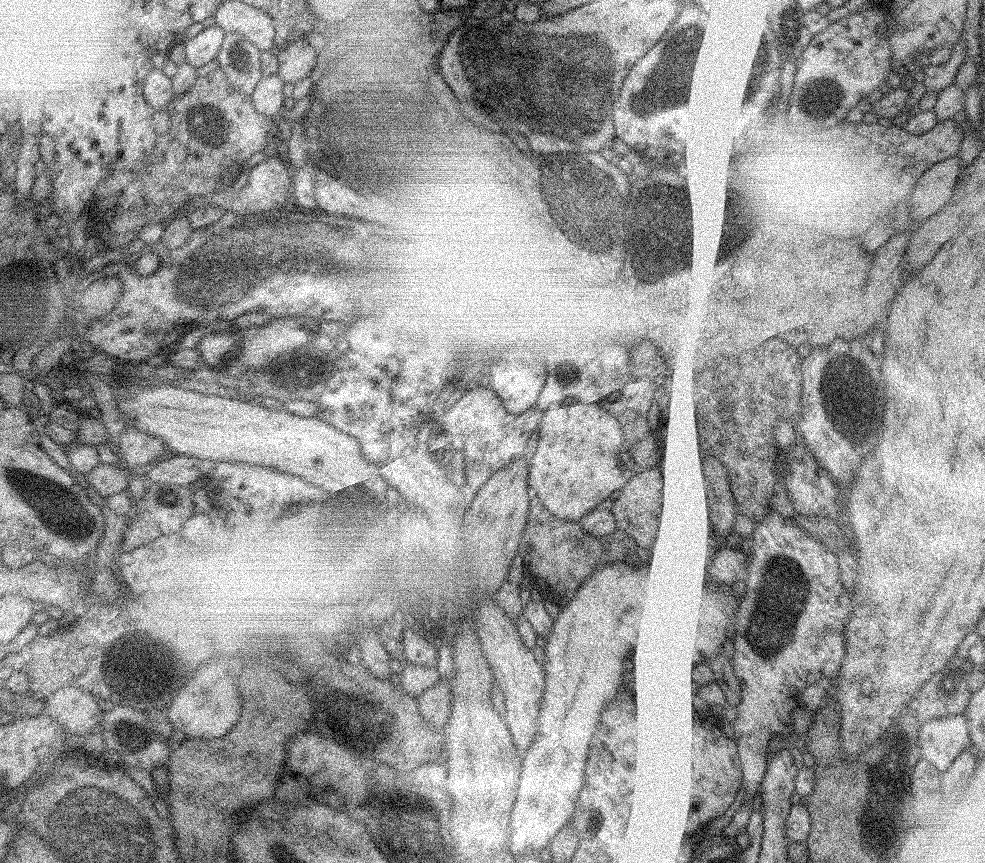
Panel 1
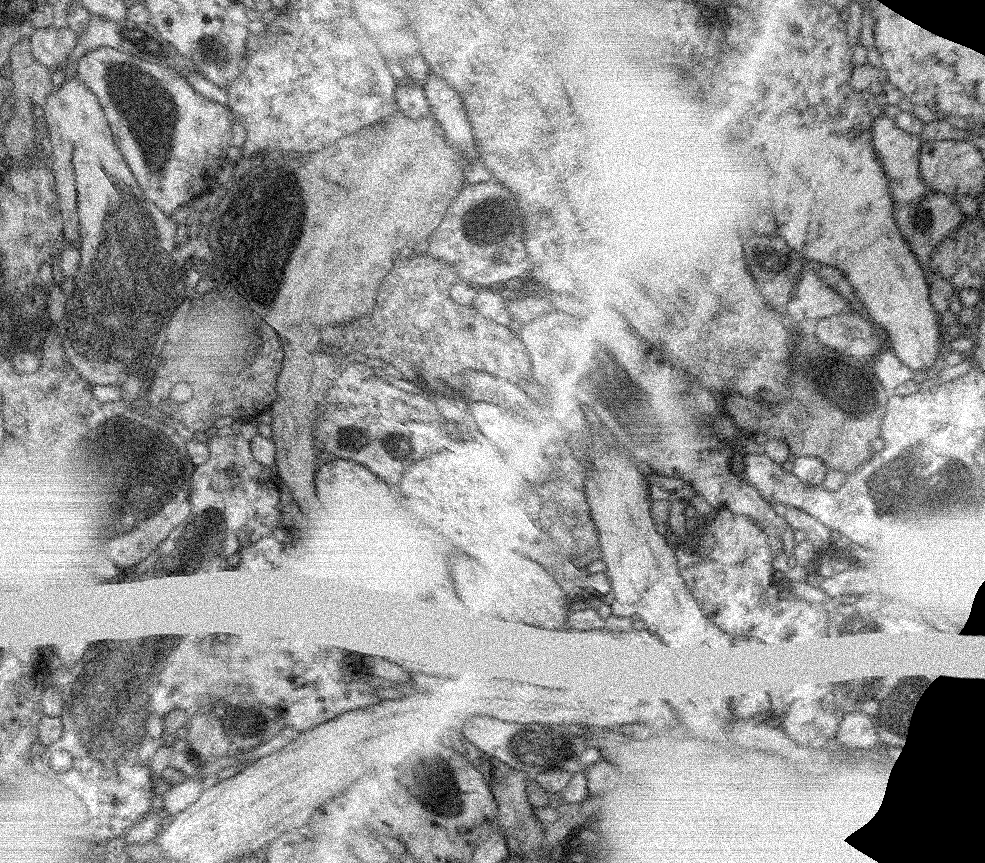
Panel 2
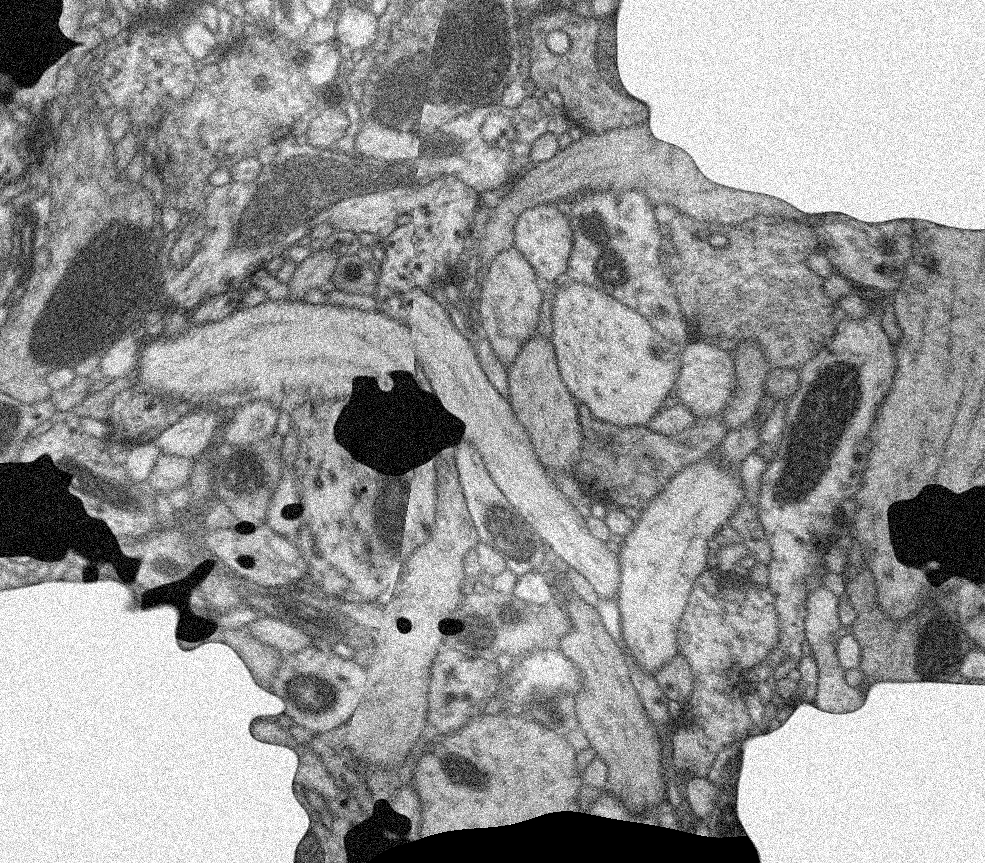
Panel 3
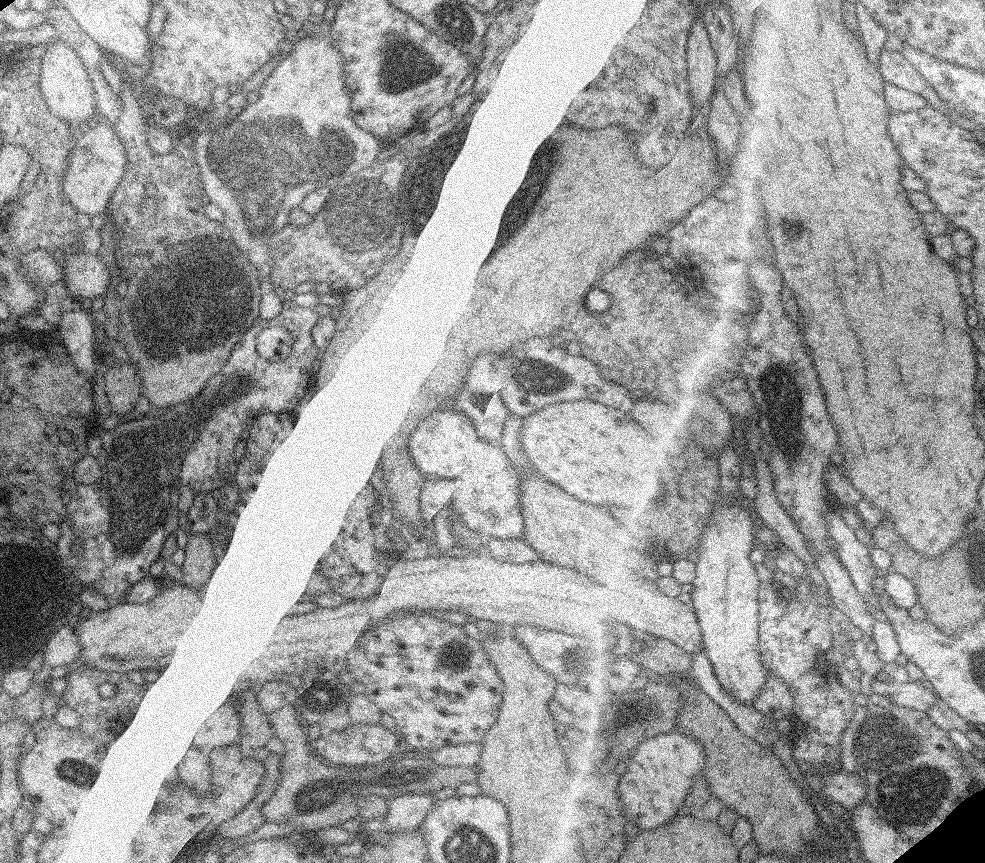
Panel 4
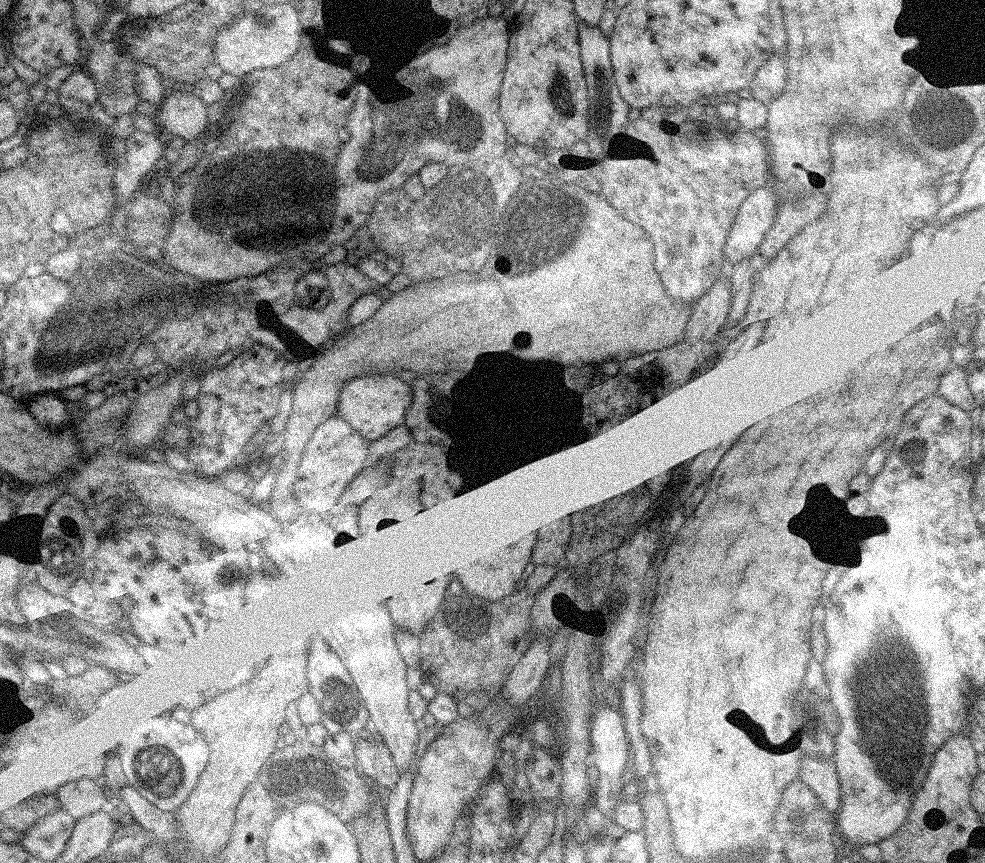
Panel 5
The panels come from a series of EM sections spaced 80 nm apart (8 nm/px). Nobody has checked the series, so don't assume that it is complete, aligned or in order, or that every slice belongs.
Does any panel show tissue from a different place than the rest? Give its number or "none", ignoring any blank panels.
none

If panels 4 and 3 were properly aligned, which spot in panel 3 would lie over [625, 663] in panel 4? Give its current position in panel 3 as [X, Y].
[535, 576]

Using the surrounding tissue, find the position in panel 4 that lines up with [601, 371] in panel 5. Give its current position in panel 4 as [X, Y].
[646, 255]

